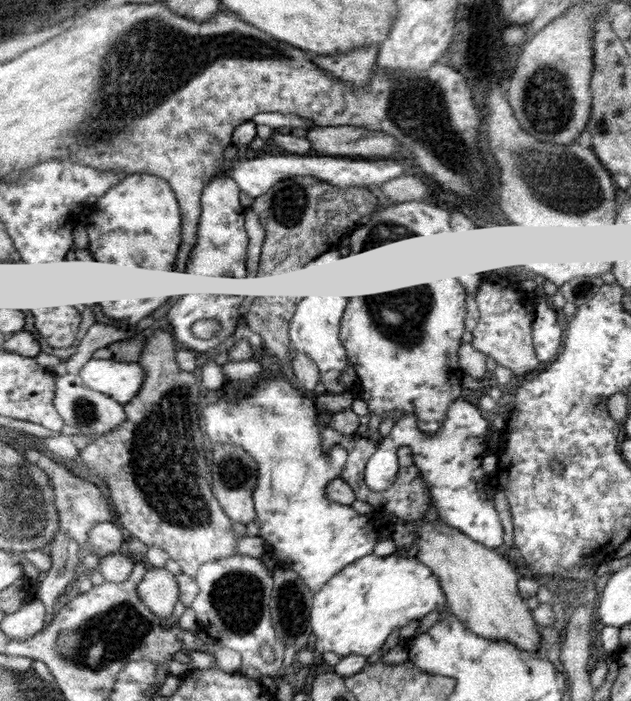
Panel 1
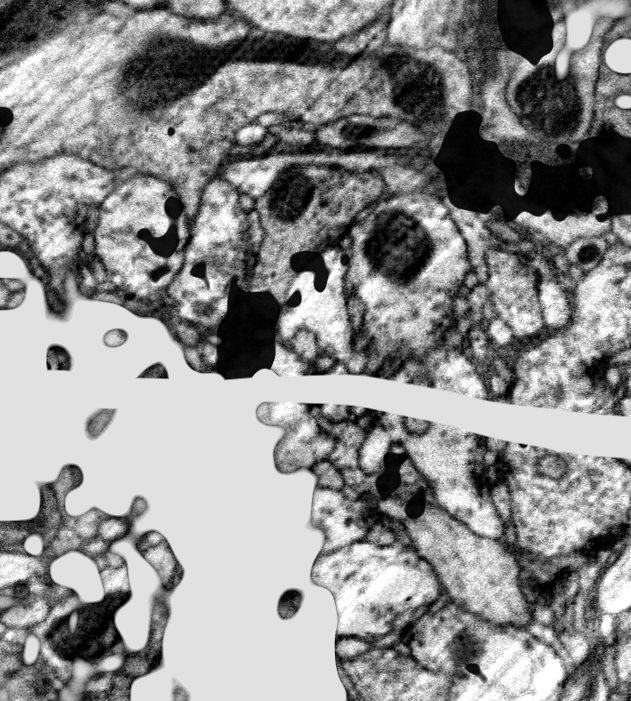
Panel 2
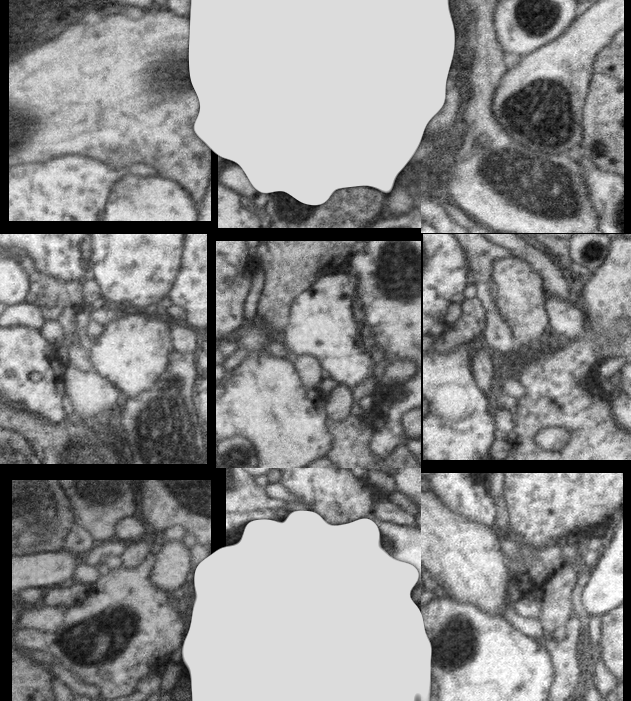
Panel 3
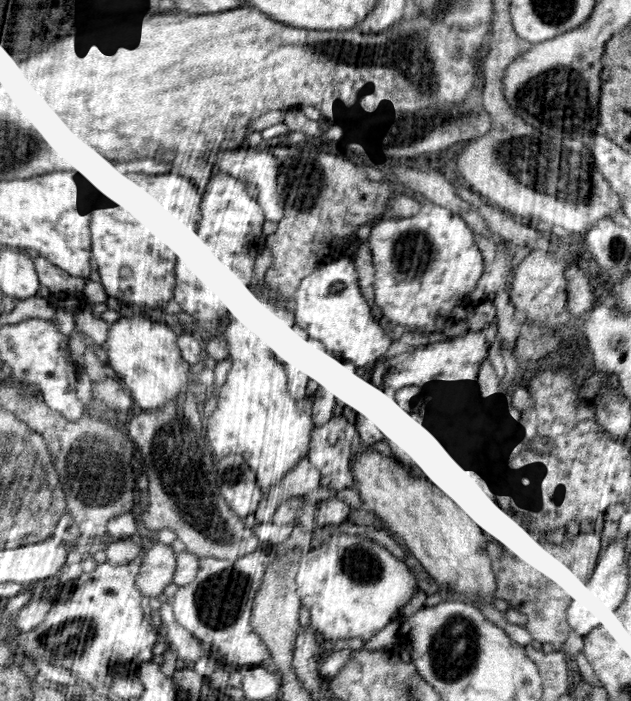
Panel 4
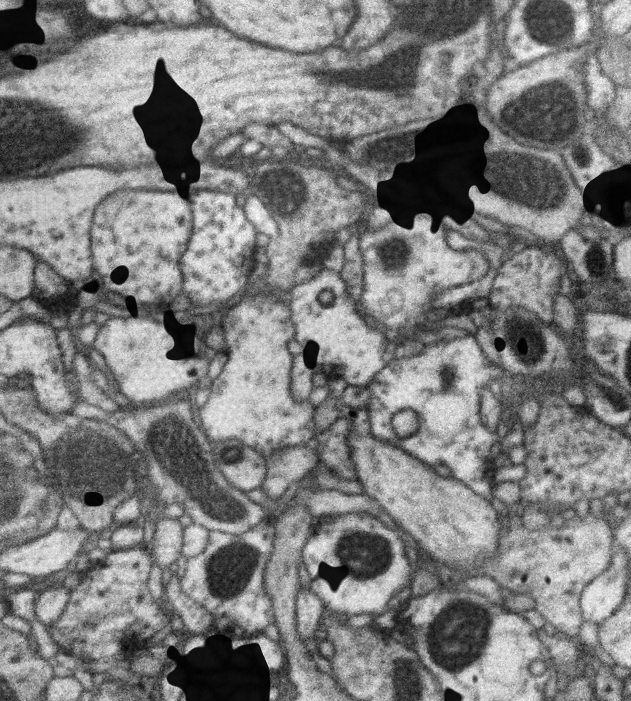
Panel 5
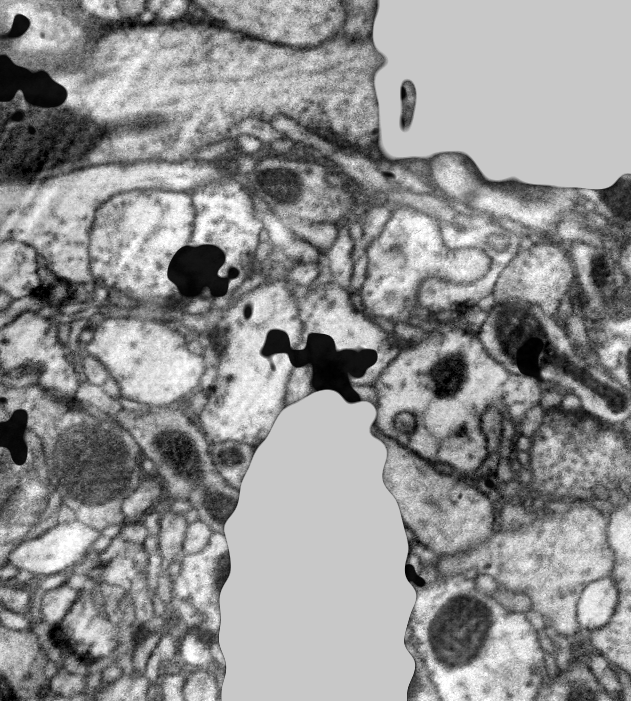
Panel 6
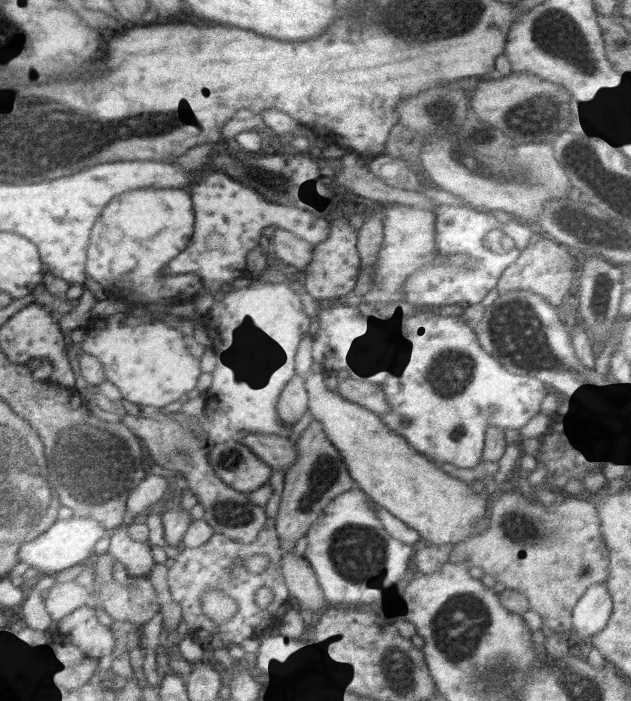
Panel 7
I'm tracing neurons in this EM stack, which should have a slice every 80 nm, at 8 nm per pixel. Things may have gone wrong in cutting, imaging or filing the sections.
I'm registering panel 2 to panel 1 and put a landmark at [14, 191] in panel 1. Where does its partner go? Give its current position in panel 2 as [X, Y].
[20, 191]

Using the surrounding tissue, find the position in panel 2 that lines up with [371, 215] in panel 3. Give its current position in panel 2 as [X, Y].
[366, 198]

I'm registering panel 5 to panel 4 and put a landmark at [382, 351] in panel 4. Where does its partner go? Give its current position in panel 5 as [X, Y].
[374, 367]

